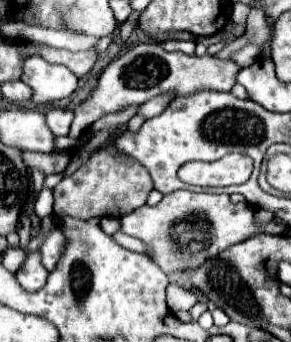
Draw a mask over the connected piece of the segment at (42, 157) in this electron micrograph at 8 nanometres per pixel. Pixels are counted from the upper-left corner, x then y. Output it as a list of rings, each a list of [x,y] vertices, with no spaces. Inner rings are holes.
[[[56,150],[48,152],[48,154],[44,154],[44,152],[26,152],[26,154],[22,154],[22,160],[30,170],[38,168],[44,174],[60,174],[60,172],[64,172],[70,158],[72,158],[72,154],[56,152]]]

